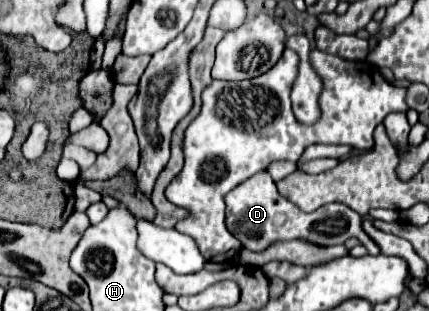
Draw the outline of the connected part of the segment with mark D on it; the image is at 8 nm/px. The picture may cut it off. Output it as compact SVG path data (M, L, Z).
M257 172L247 178L243 184L233 188L227 198L227 228L229 232L249 250L265 250L277 238L309 238L319 246L335 246L343 244L347 238L355 236L361 244L371 252L379 254L379 246L363 232L361 216L353 212L353 216L341 216L339 212L303 212L299 206L283 198L267 172Z

